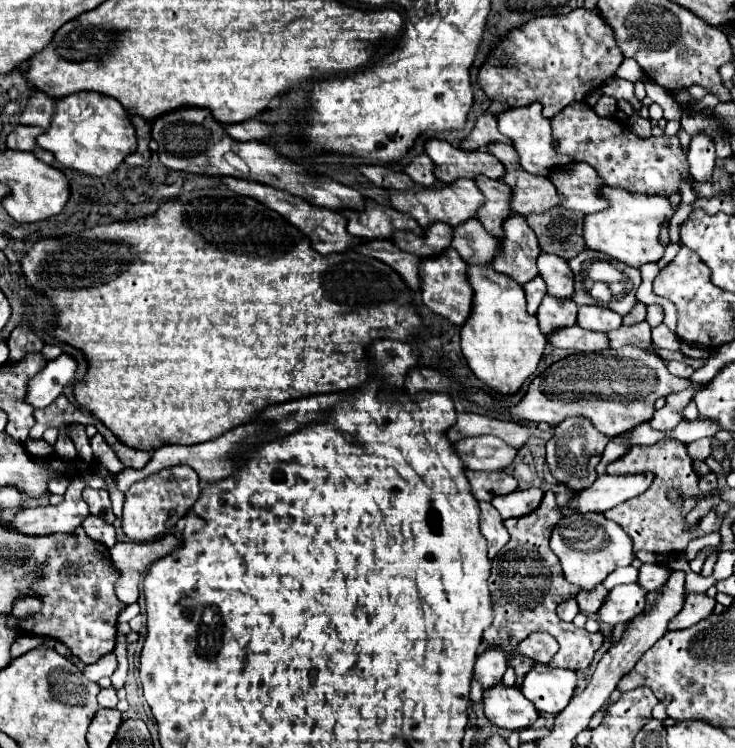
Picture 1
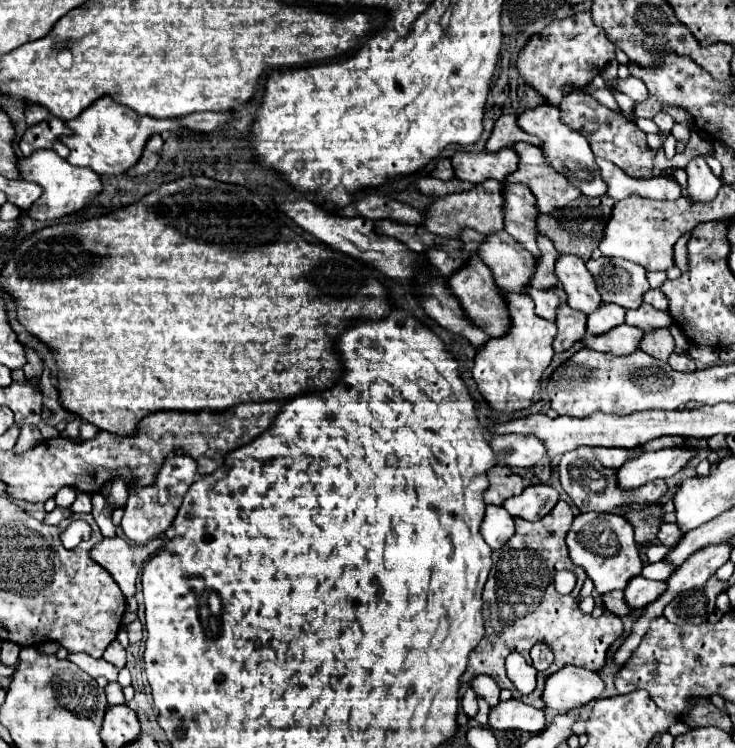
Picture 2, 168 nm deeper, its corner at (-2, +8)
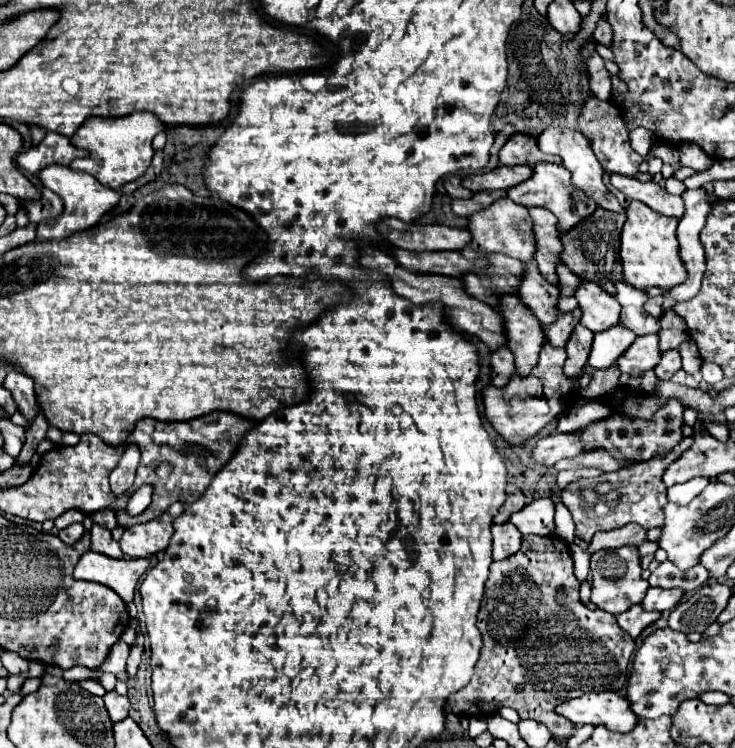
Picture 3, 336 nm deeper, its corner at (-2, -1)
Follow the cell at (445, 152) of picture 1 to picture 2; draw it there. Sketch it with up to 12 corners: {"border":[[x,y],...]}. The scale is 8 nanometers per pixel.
{"border":[[511,147],[497,153],[455,151],[455,179],[505,181],[517,169]]}

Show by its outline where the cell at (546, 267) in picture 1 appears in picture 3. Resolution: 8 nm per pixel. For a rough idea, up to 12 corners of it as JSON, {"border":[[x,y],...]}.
{"border":[[583,282],[575,296],[581,324],[603,332],[621,322],[619,302],[599,284]]}

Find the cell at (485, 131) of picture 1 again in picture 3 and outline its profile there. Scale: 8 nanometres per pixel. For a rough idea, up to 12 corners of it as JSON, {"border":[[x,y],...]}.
{"border":[[515,134],[499,152],[505,166],[561,164],[543,154],[533,136]]}

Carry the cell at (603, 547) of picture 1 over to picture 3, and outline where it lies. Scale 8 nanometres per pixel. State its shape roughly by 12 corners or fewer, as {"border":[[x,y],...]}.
{"border":[[635,546],[591,556],[591,602],[609,614],[641,604]]}

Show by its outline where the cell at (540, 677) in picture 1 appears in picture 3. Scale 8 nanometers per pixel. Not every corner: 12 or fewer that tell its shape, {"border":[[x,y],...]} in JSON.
{"border":[[617,692],[583,694],[559,706],[573,724],[631,732],[639,718]]}

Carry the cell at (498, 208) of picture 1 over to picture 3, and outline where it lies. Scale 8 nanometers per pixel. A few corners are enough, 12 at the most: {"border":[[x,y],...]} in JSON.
{"border":[[529,208],[535,220],[535,260],[547,282],[557,286],[555,268],[563,244],[557,218]]}

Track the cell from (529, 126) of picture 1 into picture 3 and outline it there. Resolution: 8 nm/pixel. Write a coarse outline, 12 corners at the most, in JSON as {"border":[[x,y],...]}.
{"border":[[551,126],[539,150],[563,158],[575,186],[601,208],[625,214],[607,198],[603,168],[579,130]]}

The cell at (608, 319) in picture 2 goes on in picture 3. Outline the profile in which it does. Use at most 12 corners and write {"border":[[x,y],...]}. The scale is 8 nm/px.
{"border":[[625,326],[595,334],[589,366],[607,370],[637,336]]}

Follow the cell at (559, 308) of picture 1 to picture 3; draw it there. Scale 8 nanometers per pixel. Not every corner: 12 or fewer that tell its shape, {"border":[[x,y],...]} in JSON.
{"border":[[581,324],[567,342],[567,378],[581,378],[593,344]]}

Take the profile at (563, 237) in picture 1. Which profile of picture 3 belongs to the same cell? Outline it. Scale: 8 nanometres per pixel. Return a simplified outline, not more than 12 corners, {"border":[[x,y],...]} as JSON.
{"border":[[598,207],[563,240],[563,264],[611,296],[625,282],[623,214]]}

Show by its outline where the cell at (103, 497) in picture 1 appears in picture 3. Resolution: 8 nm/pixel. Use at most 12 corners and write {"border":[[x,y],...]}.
{"border":[[97,524],[91,530],[91,550],[123,558],[111,532]]}

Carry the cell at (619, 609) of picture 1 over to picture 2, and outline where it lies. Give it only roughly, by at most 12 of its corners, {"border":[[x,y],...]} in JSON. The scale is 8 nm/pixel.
{"border":[[633,577],[625,587],[629,609],[643,609],[665,583]]}

